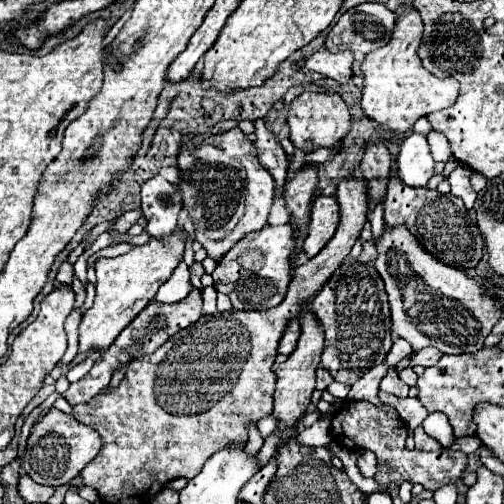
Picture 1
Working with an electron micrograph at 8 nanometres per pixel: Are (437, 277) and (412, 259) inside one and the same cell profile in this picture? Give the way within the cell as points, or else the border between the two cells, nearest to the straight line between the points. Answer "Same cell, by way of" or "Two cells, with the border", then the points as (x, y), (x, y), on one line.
Same cell, by way of (425, 264)

